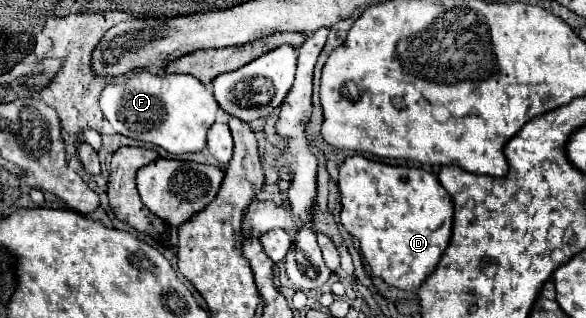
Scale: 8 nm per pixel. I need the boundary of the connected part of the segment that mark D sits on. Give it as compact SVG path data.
M350 156L340 166L340 220L344 228L360 242L360 254L364 262L372 268L372 274L382 278L386 284L416 294L422 282L436 270L448 242L452 236L454 202L452 196L442 188L438 178L420 168L390 166L382 162L368 160L364 156Z

